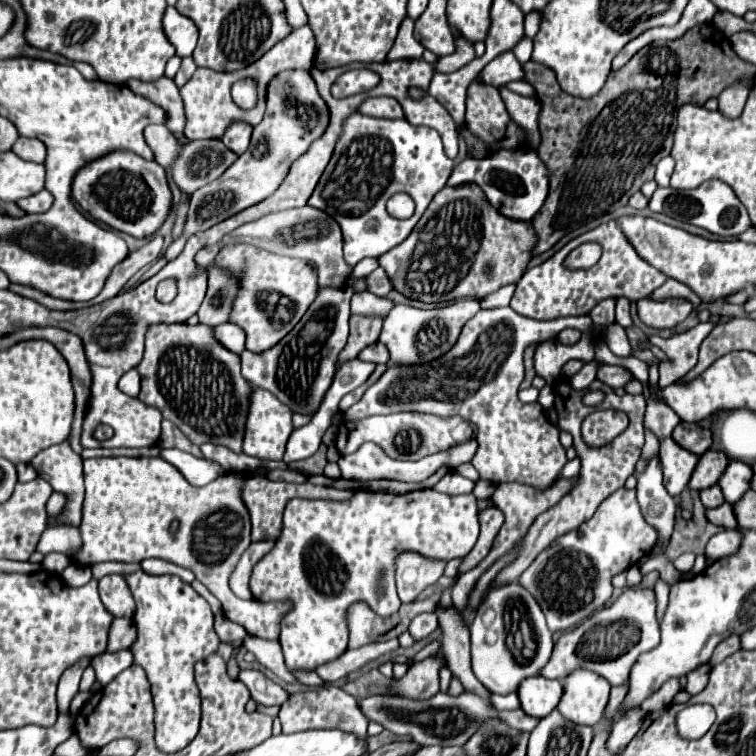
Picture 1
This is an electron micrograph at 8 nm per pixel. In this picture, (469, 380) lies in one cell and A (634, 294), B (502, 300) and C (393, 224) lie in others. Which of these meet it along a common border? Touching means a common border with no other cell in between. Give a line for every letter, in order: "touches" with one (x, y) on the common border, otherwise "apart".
A: touches (544, 320)
B: touches (495, 307)
C: apart

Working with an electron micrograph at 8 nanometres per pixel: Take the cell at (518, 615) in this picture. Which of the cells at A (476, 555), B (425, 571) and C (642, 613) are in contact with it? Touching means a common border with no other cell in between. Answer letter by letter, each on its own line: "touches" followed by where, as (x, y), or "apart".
A: apart
B: apart
C: touches (549, 657)

